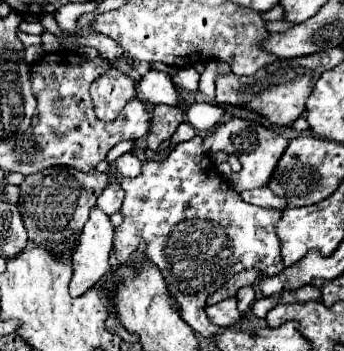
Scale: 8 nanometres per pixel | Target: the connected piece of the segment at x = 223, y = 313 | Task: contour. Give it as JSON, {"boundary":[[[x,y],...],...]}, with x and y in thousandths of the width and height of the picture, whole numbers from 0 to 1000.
{"boundary":[[[672,846],[631,869],[613,869],[596,886],[602,886],[608,915],[619,915],[619,926],[637,926],[637,932],[672,932],[701,909],[701,892],[689,880],[689,846]]]}

